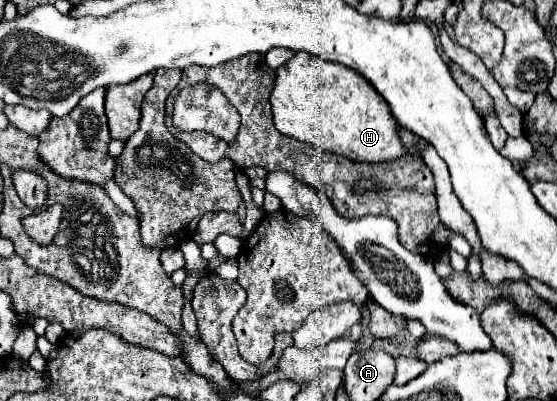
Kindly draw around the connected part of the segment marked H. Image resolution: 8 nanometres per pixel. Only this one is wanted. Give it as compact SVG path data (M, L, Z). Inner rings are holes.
M295 53L285 65L277 69L275 85L271 91L271 107L275 127L283 135L311 143L317 149L333 151L361 163L391 161L405 155L405 147L397 133L397 121L389 113L389 105L385 105L385 99L373 89L373 85L369 85L369 81L365 81L365 77L349 67L323 61L309 53Z

